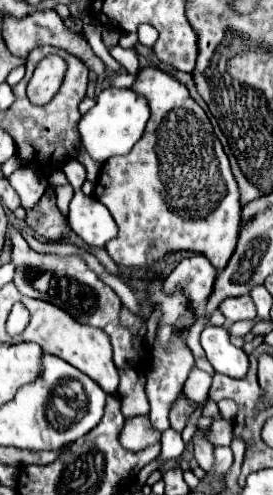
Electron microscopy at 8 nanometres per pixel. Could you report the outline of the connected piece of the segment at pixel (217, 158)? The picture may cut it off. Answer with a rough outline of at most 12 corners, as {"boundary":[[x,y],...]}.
{"boundary":[[153,66],[131,90],[145,134],[95,198],[143,268],[203,254],[223,270],[241,202],[207,114]]}

